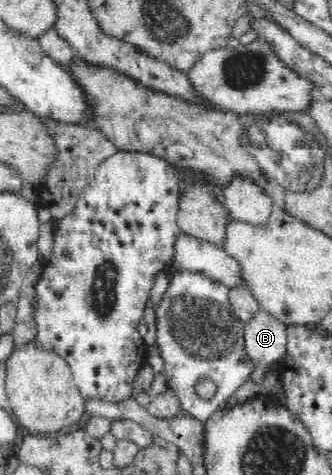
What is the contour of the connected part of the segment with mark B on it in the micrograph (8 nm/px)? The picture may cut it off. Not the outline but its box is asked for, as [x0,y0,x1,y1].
[243,313,288,368]

